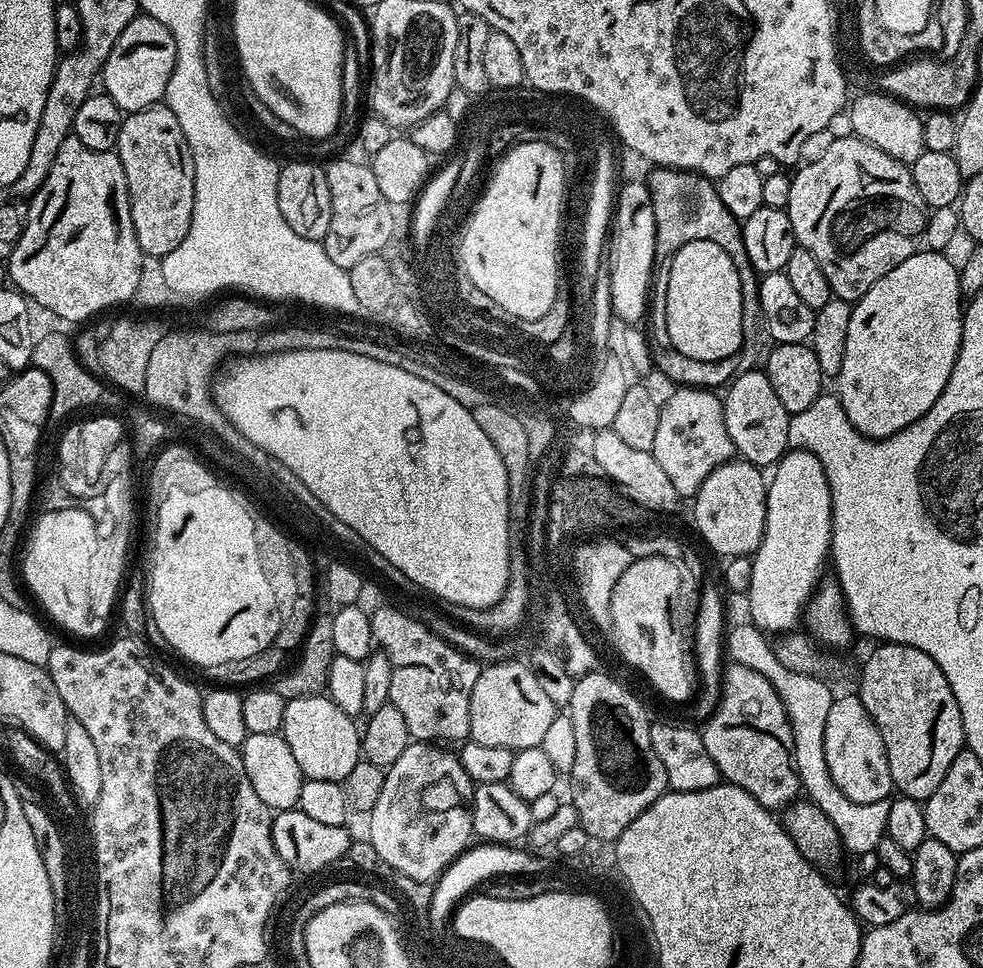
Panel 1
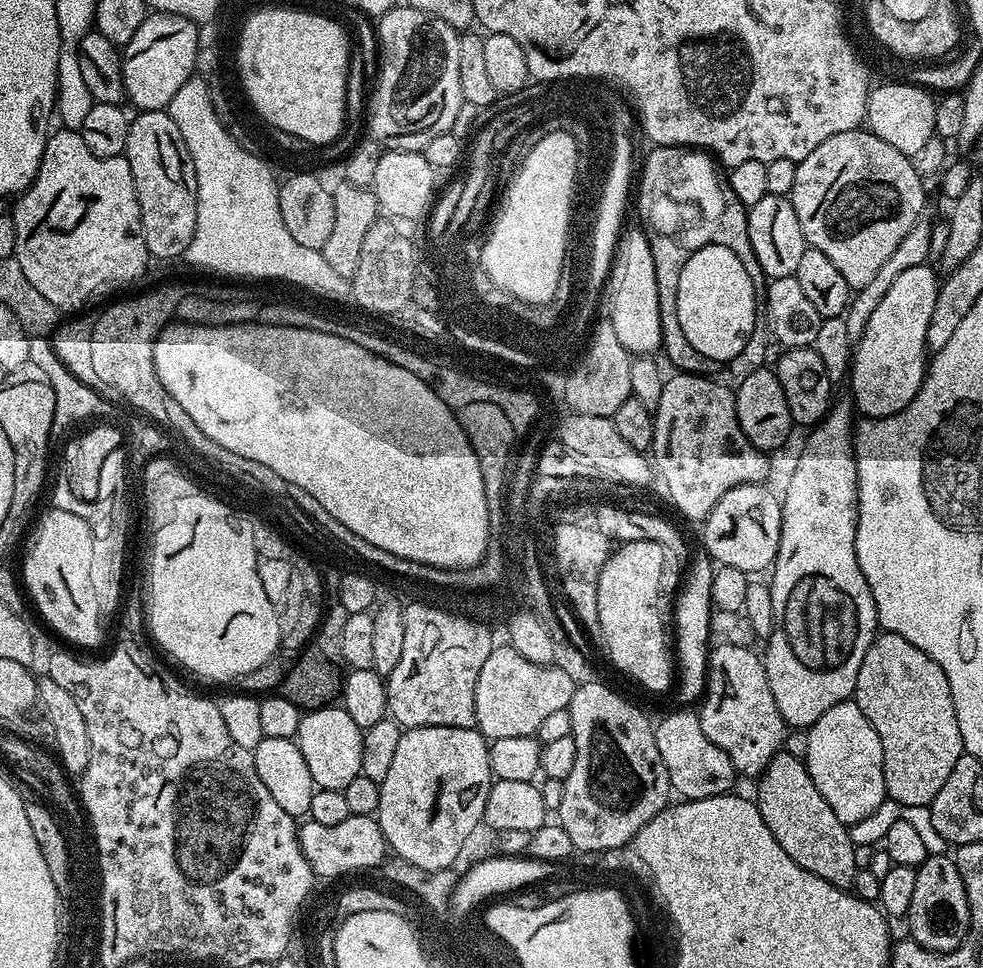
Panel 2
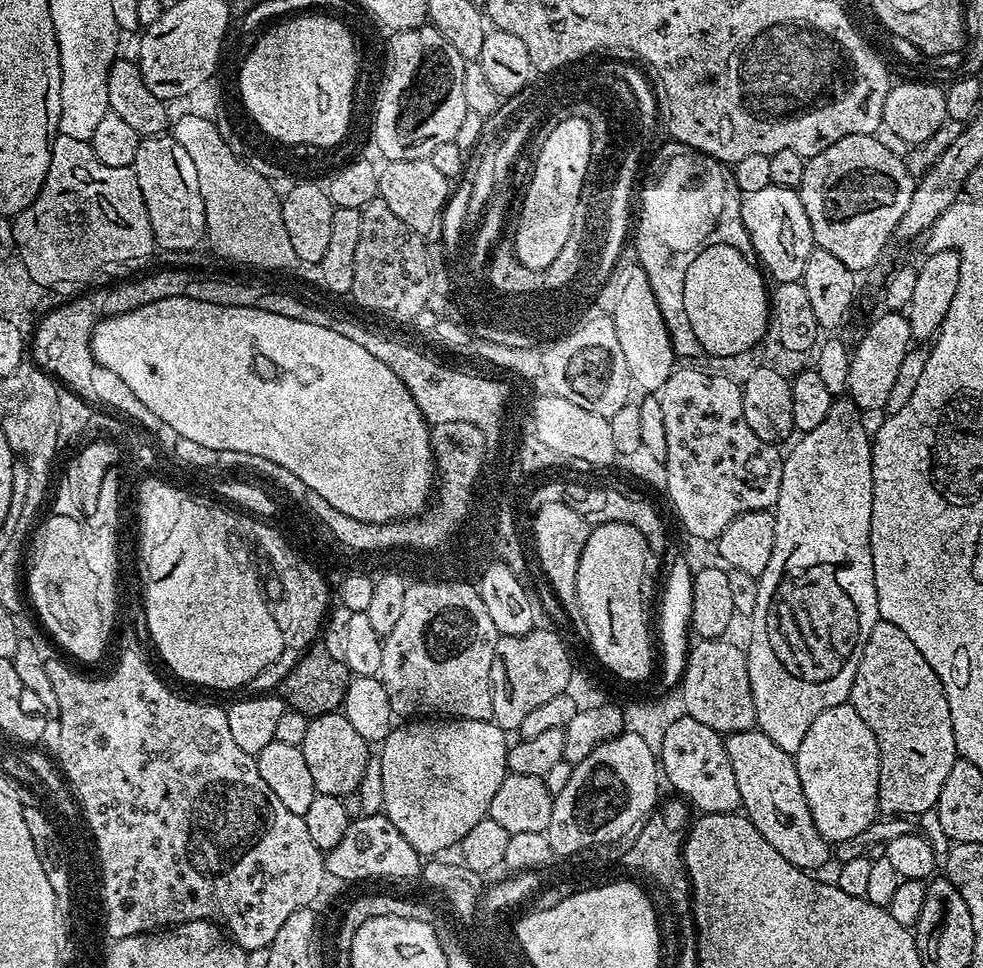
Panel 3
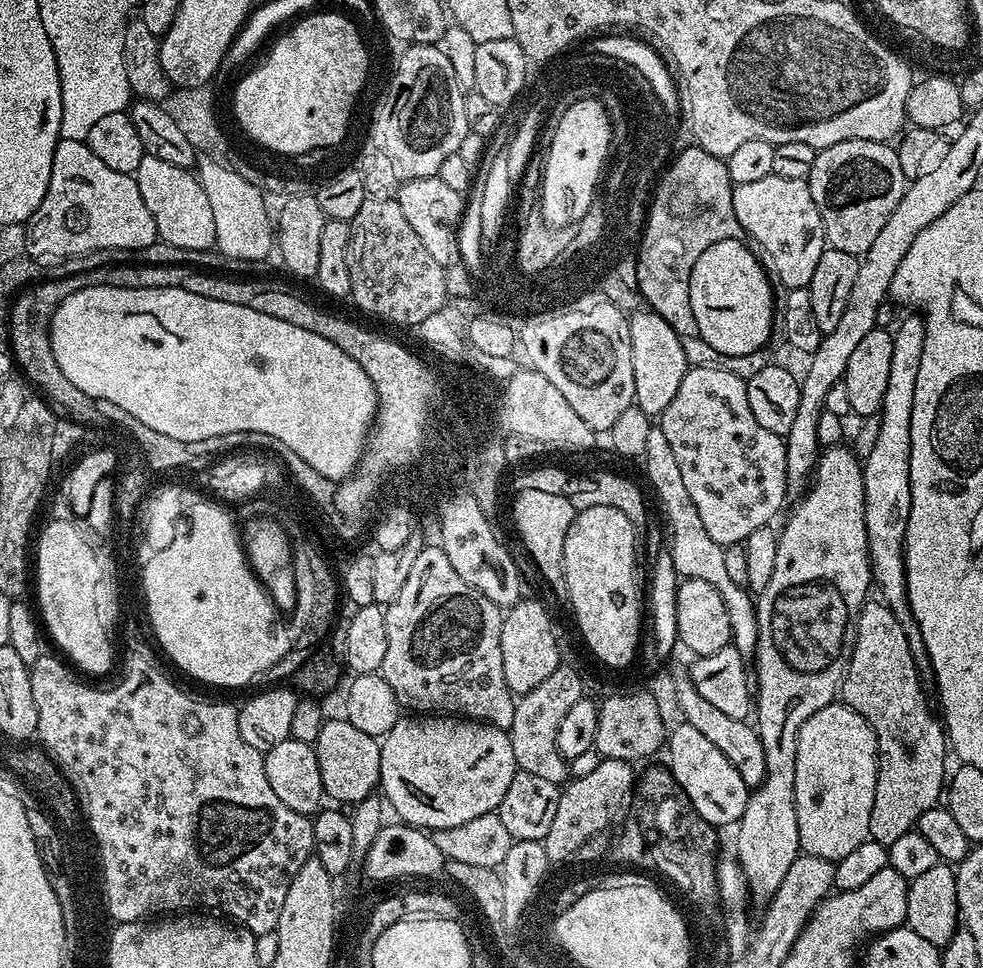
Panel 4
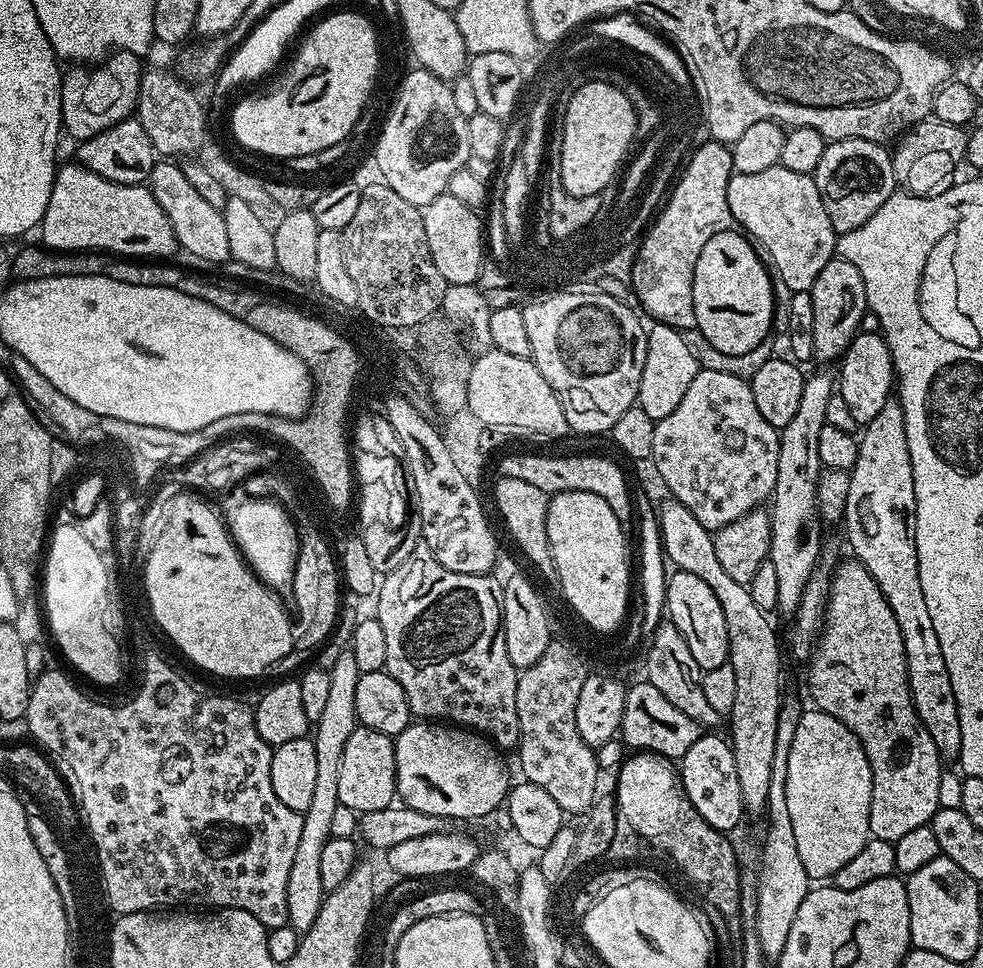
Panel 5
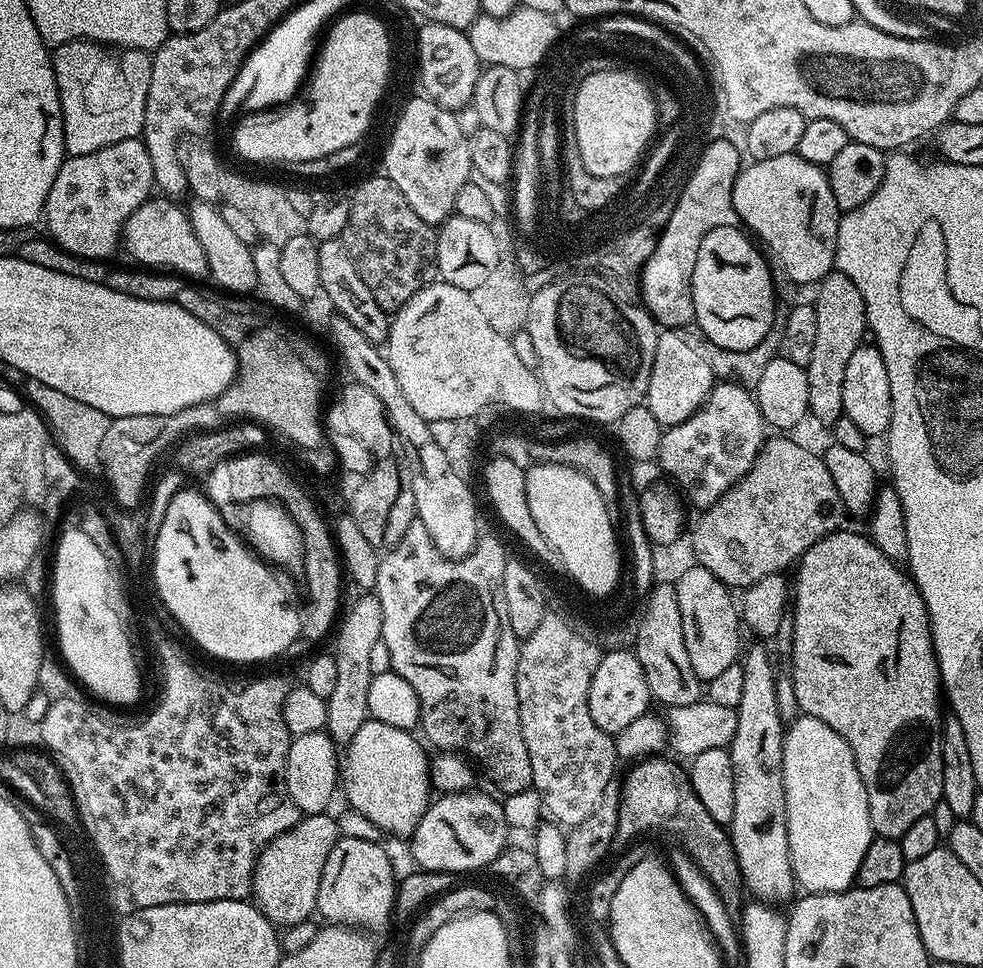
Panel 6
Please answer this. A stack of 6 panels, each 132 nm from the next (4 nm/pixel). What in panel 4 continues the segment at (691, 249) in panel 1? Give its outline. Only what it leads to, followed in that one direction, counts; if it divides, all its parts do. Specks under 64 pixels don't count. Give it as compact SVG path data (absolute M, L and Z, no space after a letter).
M743 240L715 242L706 250L702 250L702 258L694 262L694 270L690 274L690 310L694 314L697 333L707 344L714 346L714 350L727 356L741 356L758 351L769 343L767 340L772 328L774 332L774 308L772 312L769 273L763 263L760 265L756 261L755 255L757 256L757 253Z

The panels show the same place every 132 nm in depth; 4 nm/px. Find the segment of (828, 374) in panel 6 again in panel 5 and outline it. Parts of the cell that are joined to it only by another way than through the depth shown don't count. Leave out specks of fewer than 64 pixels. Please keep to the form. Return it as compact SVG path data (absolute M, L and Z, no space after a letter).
M833 258L822 266L818 278L814 278L811 294L814 302L814 357L817 361L839 361L857 332L861 331L863 324L860 323L868 312L862 274L858 274L858 266L854 266L854 262Z

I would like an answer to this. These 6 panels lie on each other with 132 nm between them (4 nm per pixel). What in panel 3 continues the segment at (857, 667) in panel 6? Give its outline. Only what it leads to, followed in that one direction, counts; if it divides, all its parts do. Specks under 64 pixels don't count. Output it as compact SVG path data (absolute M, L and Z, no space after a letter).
M880 620L870 630L870 638L862 650L858 670L854 674L850 702L862 717L862 722L870 726L880 751L880 812L885 817L917 818L923 812L931 813L942 794L942 785L950 775L950 766L958 758L954 742L954 722L950 718L950 702L938 674L922 658L918 646L906 638L898 626Z

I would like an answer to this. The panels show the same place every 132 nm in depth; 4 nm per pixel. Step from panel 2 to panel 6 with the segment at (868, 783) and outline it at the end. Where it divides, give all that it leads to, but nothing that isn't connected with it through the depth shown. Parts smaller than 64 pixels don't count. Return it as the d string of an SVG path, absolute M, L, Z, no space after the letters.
M797 715L784 733L784 789L788 849L797 885L808 894L848 891L856 884L858 866L874 833L866 786L846 738L818 718Z

